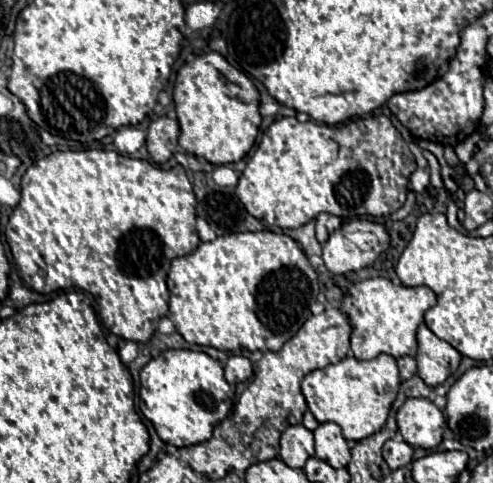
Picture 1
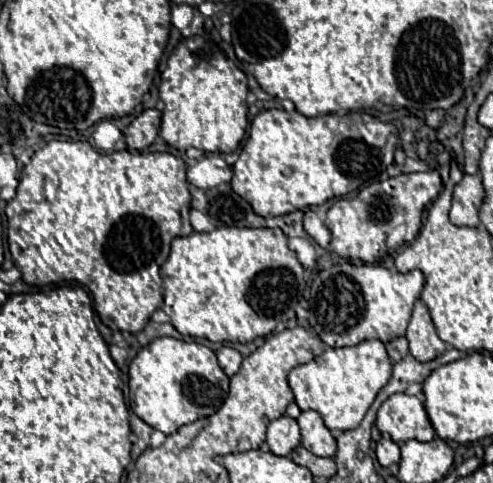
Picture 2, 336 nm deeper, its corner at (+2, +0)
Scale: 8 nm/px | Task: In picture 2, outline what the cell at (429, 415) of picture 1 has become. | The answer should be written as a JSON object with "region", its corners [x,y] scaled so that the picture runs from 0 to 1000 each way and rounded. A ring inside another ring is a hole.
{"region":[[[797,816],[785,824],[765,853],[761,878],[773,899],[789,899],[805,919],[826,911],[870,915],[882,907],[882,886],[866,861],[862,836],[830,816]]]}

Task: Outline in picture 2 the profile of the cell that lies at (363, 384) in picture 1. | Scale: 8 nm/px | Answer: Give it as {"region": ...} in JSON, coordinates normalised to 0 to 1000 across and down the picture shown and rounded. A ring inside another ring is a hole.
{"region":[[[736,704],[724,716],[708,716],[708,720],[659,720],[659,729],[651,737],[635,741],[631,749],[602,758],[586,770],[586,799],[598,816],[602,841],[611,849],[647,853],[667,890],[712,890],[712,886],[728,882],[740,853],[765,824],[769,807],[789,791],[793,762],[797,762],[797,754],[781,725],[781,712],[769,704]]]}

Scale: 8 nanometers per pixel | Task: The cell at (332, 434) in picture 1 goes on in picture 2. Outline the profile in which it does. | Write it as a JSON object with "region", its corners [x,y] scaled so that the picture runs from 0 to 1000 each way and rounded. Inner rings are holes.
{"region":[[[639,849],[611,853],[602,874],[611,882],[611,919],[627,936],[635,936],[639,944],[663,944],[663,948],[671,948],[684,936],[680,907],[671,903],[655,865]]]}

